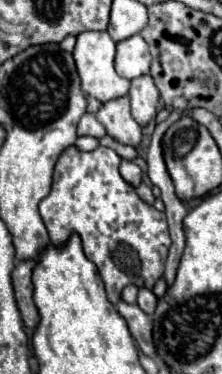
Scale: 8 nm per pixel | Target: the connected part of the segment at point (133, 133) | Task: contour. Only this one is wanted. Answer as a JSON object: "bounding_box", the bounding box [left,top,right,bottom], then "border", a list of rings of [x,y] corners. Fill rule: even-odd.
{"bounding_box":[96,95,142,147],"border":[[[128,95],[118,97],[116,101],[106,101],[96,113],[96,119],[106,127],[106,133],[120,143],[136,147],[142,139],[142,127],[134,121],[130,113]]]}

